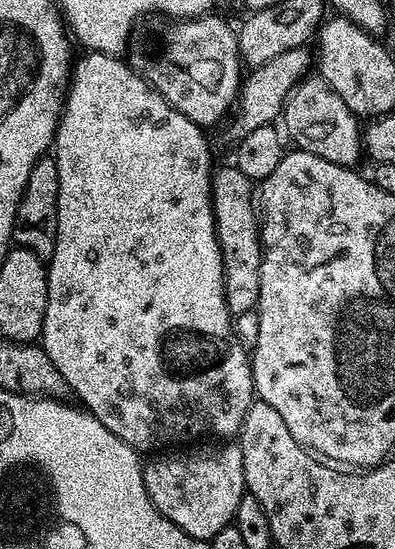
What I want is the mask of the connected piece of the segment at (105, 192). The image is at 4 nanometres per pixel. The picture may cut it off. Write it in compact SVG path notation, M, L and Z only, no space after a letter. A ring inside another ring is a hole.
M88 51L84 53L81 59L79 56L79 58L75 60L74 66L70 71L68 94L64 101L64 110L60 117L60 125L56 129L56 141L54 144L54 158L56 160L56 168L58 169L58 237L54 245L54 253L51 259L47 260L46 263L48 269L48 300L46 301L46 317L44 318L44 330L42 332L42 346L44 352L50 357L50 361L54 361L54 369L58 369L58 373L62 373L69 392L71 392L73 396L77 395L77 397L81 399L79 402L83 404L87 410L91 411L94 418L98 421L102 421L102 425L106 425L106 429L110 429L110 433L114 433L119 439L126 441L126 445L130 445L138 453L145 453L144 451L152 450L152 452L155 452L157 449L168 449L173 445L183 444L180 443L183 439L196 439L199 435L216 435L212 437L239 436L242 421L254 402L250 351L249 348L244 347L239 341L239 337L233 327L234 317L228 312L226 297L224 296L224 262L222 261L220 242L216 236L216 222L214 221L214 213L212 212L212 172L214 170L214 162L212 163L212 151L208 148L208 139L204 135L207 135L205 128L199 127L194 121L190 121L190 117L178 113L178 109L174 109L170 106L168 102L156 92L156 88L149 85L143 77L136 74L123 58L114 55L103 55L97 51Z

